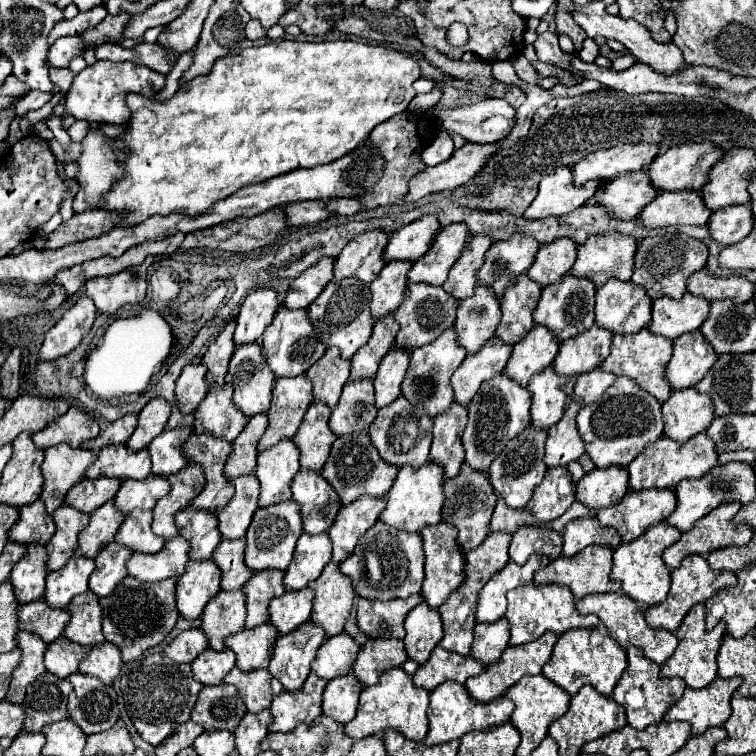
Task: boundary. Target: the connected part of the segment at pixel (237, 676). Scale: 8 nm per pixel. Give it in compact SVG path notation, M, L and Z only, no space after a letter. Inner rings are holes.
M233 668L223 682L237 688L249 712L261 712L269 708L271 700L283 690L283 686L265 668L253 672L241 672L239 668Z

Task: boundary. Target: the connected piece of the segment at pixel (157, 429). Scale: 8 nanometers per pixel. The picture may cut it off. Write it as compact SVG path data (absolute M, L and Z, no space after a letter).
M153 398L139 414L137 428L133 436L127 440L127 448L131 452L139 452L151 444L155 436L159 436L165 430L167 418L171 414L171 406L163 398Z

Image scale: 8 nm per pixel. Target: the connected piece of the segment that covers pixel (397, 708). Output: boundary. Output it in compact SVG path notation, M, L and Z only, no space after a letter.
M391 668L379 676L375 686L363 688L359 696L359 708L353 722L345 726L345 736L353 742L365 736L377 736L385 730L393 728L401 732L407 740L421 742L427 736L427 708L429 708L429 692L423 688L415 688L411 676L407 676L401 668Z

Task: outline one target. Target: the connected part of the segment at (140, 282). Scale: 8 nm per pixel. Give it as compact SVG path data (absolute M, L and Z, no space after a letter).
M149 255L141 266L127 268L113 276L87 280L85 294L95 302L101 313L114 314L123 304L141 304L147 288L147 266L153 262L155 258Z

